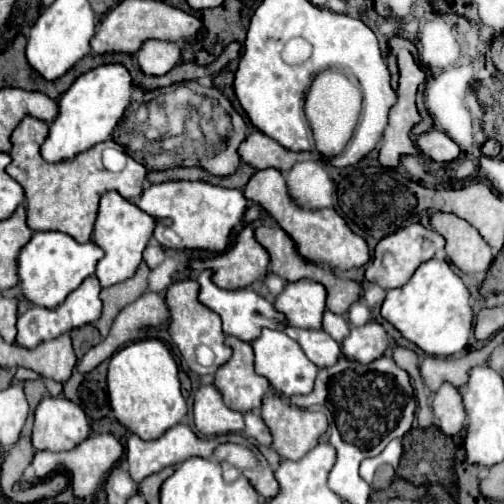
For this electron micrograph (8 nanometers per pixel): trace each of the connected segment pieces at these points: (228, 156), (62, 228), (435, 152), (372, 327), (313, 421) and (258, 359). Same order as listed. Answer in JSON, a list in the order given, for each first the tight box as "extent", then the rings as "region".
[{"extent":[201,148,241,176],"region":[[[225,148],[217,156],[205,160],[201,168],[205,168],[213,176],[229,176],[233,174],[241,164],[241,158],[237,154],[237,148]]]},{"extent":[7,116,147,244],"region":[[[27,116],[19,122],[19,126],[11,134],[13,148],[9,154],[13,160],[7,166],[7,174],[11,178],[15,178],[25,190],[27,226],[31,230],[35,230],[35,232],[57,230],[57,232],[69,234],[71,238],[75,238],[81,244],[89,242],[93,224],[95,224],[95,216],[97,216],[97,208],[99,208],[99,198],[105,192],[115,190],[125,200],[139,200],[139,196],[143,192],[143,182],[145,182],[147,170],[139,162],[135,162],[131,156],[127,158],[127,164],[121,172],[105,170],[105,166],[101,162],[101,152],[105,148],[113,146],[111,140],[95,144],[91,150],[77,154],[73,160],[49,164],[39,154],[39,148],[43,144],[43,140],[47,138],[47,130],[49,130],[49,126],[45,122],[31,118],[31,116]]]},{"extent":[417,130,459,162],"region":[[[429,130],[417,138],[417,148],[435,162],[451,162],[459,156],[459,146],[439,130]]]},{"extent":[341,322,389,364],"region":[[[367,322],[363,326],[351,326],[349,336],[341,342],[341,356],[347,360],[359,360],[369,364],[383,356],[389,346],[389,336],[377,322]]]},{"extent":[259,394,327,460],"region":[[[265,394],[263,396],[263,404],[261,404],[259,412],[261,412],[263,422],[271,430],[271,436],[273,436],[271,448],[281,458],[287,458],[287,460],[299,460],[299,458],[303,458],[311,448],[317,446],[319,436],[327,432],[327,418],[325,418],[323,412],[309,412],[309,410],[295,408],[295,406],[287,404],[283,398],[273,396],[273,394]]]},{"extent":[251,328,319,396],"region":[[[265,328],[261,332],[261,336],[251,342],[251,346],[255,352],[255,372],[265,376],[277,392],[281,392],[285,396],[309,394],[311,392],[319,368],[305,356],[301,346],[293,338],[289,338],[285,332]]]}]

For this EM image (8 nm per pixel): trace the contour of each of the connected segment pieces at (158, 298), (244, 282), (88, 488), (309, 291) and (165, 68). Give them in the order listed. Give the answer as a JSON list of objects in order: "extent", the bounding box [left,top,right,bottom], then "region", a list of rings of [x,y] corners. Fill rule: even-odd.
[{"extent":[77,292,169,372],"region":[[[145,292],[141,298],[135,302],[127,304],[117,318],[113,320],[113,326],[109,330],[109,336],[97,346],[97,362],[89,362],[89,352],[81,358],[77,364],[79,372],[91,372],[97,368],[103,360],[111,358],[121,346],[135,342],[137,338],[143,338],[143,330],[149,326],[159,326],[169,320],[169,310],[165,306],[165,300],[161,294],[155,292]]]},{"extent":[190,226,269,290],"region":[[[245,226],[229,250],[206,260],[192,261],[190,268],[198,272],[213,270],[211,278],[219,288],[241,290],[267,274],[269,254],[255,240],[253,228]]]},{"extent":[33,434,123,498],"region":[[[97,434],[97,436],[89,436],[71,452],[47,452],[47,450],[37,452],[33,458],[33,470],[37,478],[45,478],[47,472],[53,472],[59,466],[67,468],[73,476],[73,494],[77,498],[85,498],[97,492],[99,484],[105,480],[105,476],[109,474],[113,464],[121,458],[121,454],[123,454],[123,446],[113,434]]]},{"extent":[275,280,327,328],"region":[[[297,280],[283,288],[275,298],[275,308],[287,316],[287,324],[299,328],[321,328],[327,292],[319,282]]]},{"extent":[135,40,181,76],"region":[[[147,40],[135,54],[137,64],[147,76],[167,74],[177,64],[179,58],[181,58],[181,44],[163,40]]]}]

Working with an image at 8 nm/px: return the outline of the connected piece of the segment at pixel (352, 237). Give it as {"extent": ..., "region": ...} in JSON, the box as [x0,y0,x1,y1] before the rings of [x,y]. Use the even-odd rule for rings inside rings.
{"extent":[243,168,369,270],"region":[[[267,168],[267,170],[257,170],[257,174],[251,176],[247,182],[243,194],[247,196],[249,202],[259,204],[265,208],[277,222],[279,226],[295,240],[295,248],[299,256],[305,260],[311,260],[313,264],[327,264],[331,268],[339,270],[349,270],[355,266],[363,266],[369,262],[369,248],[361,236],[351,232],[351,228],[345,224],[345,220],[333,210],[333,208],[321,208],[321,210],[303,210],[295,204],[291,204],[291,198],[287,194],[285,178],[279,170]]]}

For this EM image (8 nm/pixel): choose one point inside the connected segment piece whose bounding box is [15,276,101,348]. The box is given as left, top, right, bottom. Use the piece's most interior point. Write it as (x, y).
(82, 306)

